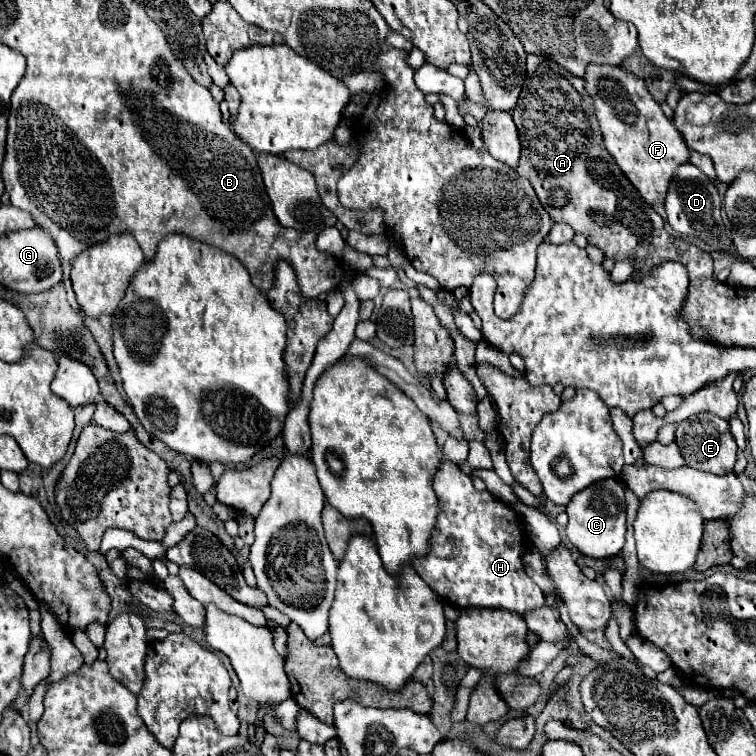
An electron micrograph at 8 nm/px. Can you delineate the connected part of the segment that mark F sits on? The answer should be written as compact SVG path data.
M587 67L585 89L595 101L607 151L611 151L619 169L645 201L651 205L665 203L675 171L689 163L691 157L681 133L673 127L671 119L663 115L659 103L651 99L643 79L637 79L621 67Z

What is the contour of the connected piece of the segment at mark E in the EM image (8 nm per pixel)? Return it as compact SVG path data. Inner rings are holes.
M699 413L699 415L693 415L685 421L681 421L675 431L675 443L679 445L685 465L689 465L693 469L725 475L725 473L731 473L735 467L737 443L729 431L729 423L713 413Z

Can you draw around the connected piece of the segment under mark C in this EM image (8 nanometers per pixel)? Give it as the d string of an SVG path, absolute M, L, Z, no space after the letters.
M615 477L601 479L589 485L587 489L579 491L565 507L569 515L569 523L567 523L569 541L575 545L577 551L593 559L609 559L617 555L625 545L625 531L627 531L625 507L627 503L625 503L623 483Z

